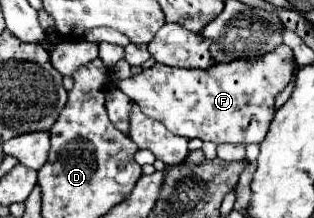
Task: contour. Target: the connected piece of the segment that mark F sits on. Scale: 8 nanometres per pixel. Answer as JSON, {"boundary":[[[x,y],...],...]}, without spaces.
{"boundary":[[[283,44],[263,58],[215,64],[207,70],[155,64],[137,76],[121,80],[119,90],[125,92],[145,116],[163,122],[163,126],[177,136],[199,138],[213,144],[261,144],[275,116],[275,98],[289,84],[293,70],[293,52]]]}

